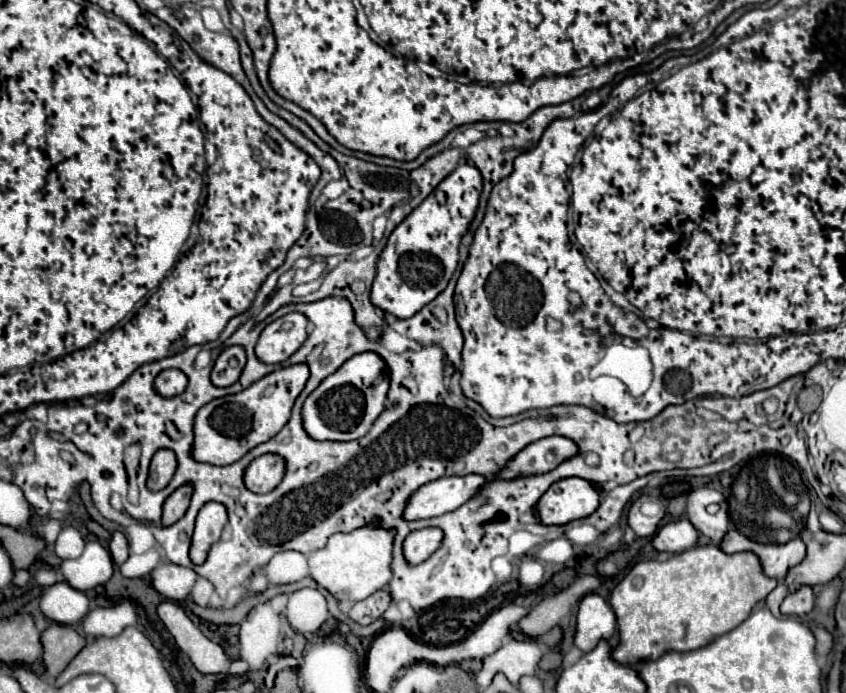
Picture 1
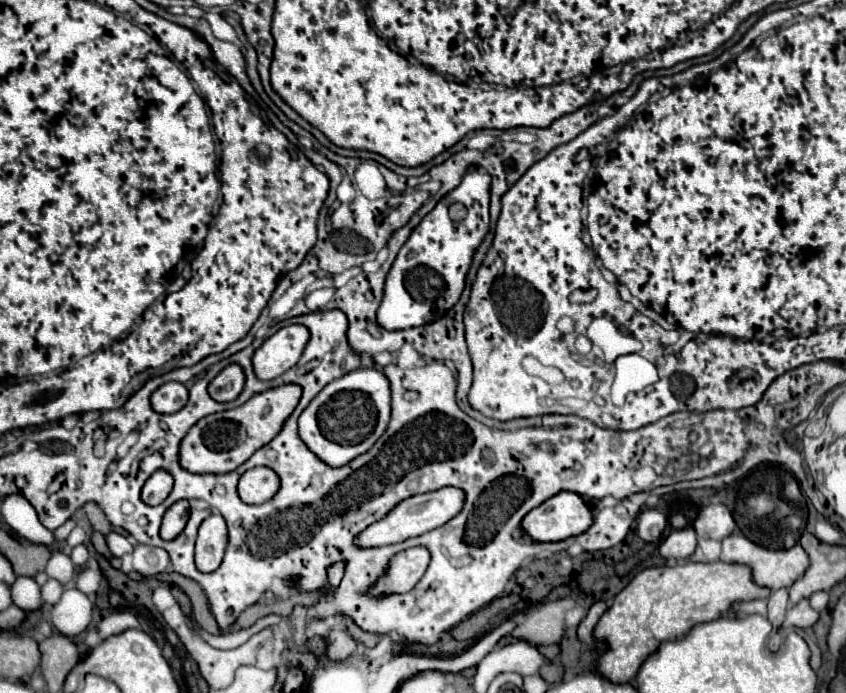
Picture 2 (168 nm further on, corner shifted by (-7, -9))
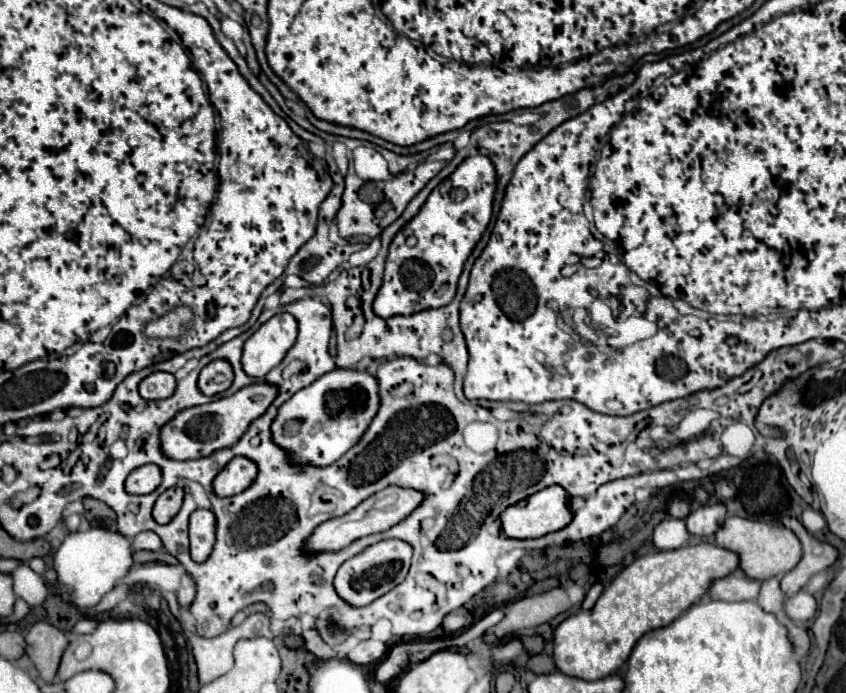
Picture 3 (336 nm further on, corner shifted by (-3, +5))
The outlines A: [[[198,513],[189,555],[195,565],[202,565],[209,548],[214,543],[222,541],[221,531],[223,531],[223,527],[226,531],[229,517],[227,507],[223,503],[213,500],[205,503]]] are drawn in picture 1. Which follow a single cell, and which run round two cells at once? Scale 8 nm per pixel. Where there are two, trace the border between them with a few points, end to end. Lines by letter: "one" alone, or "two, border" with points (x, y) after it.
A: one

